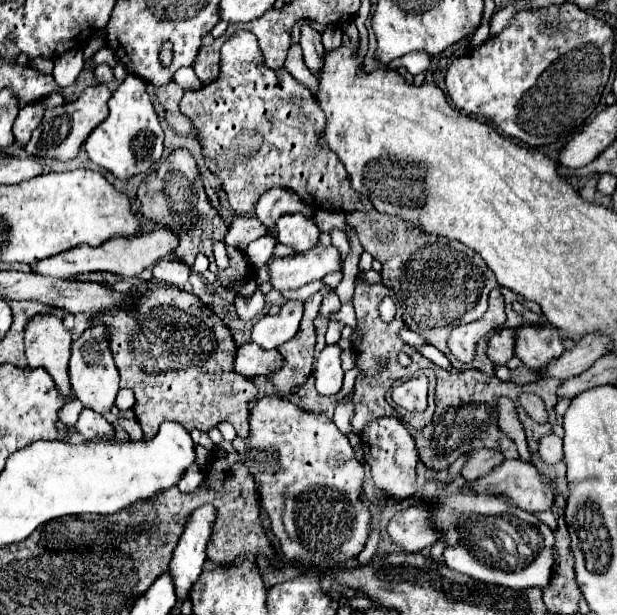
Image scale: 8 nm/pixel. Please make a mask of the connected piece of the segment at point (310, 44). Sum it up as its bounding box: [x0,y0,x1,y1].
[300,26,326,74]

